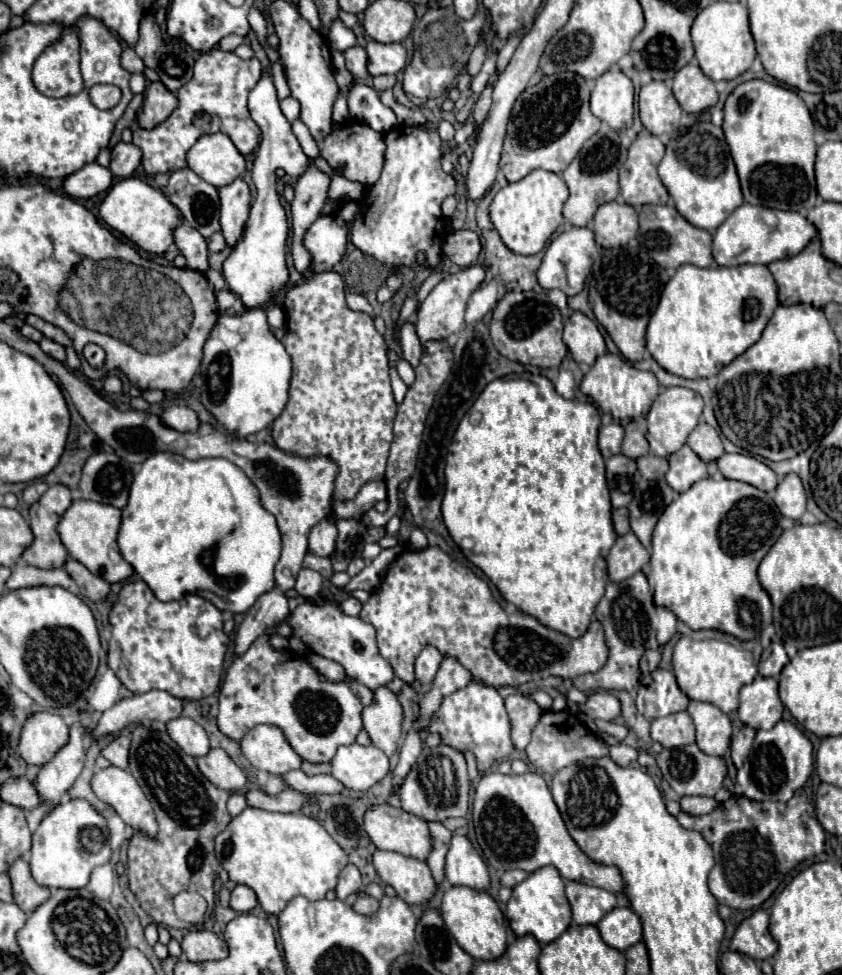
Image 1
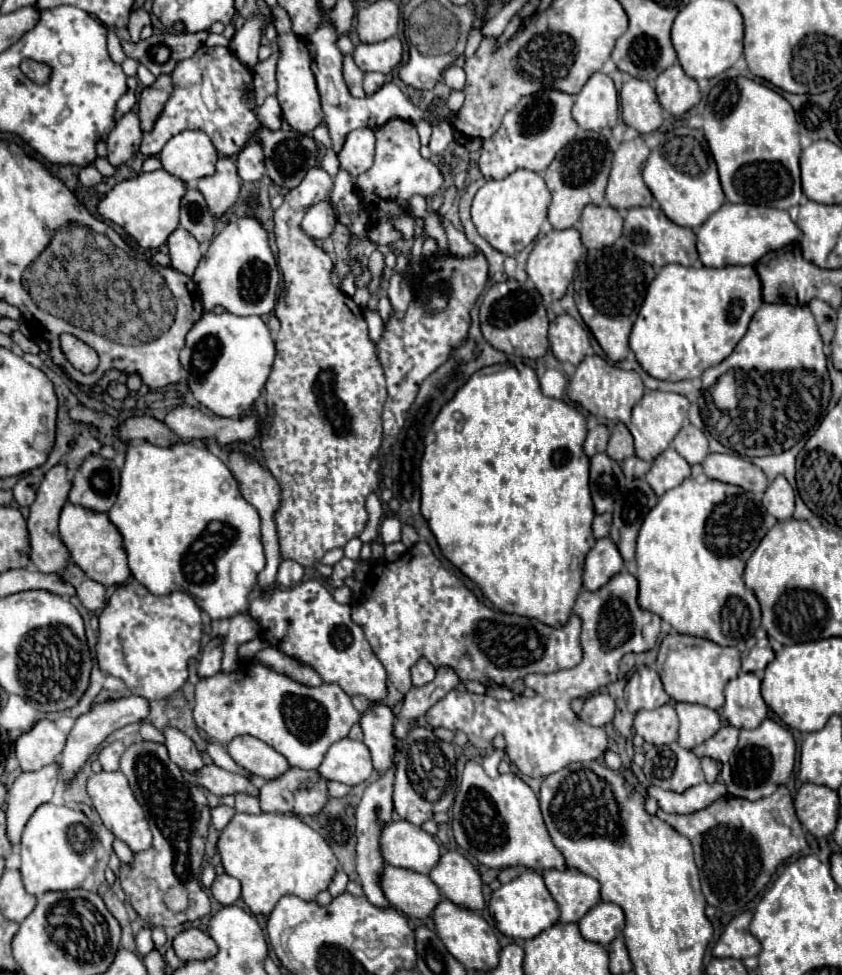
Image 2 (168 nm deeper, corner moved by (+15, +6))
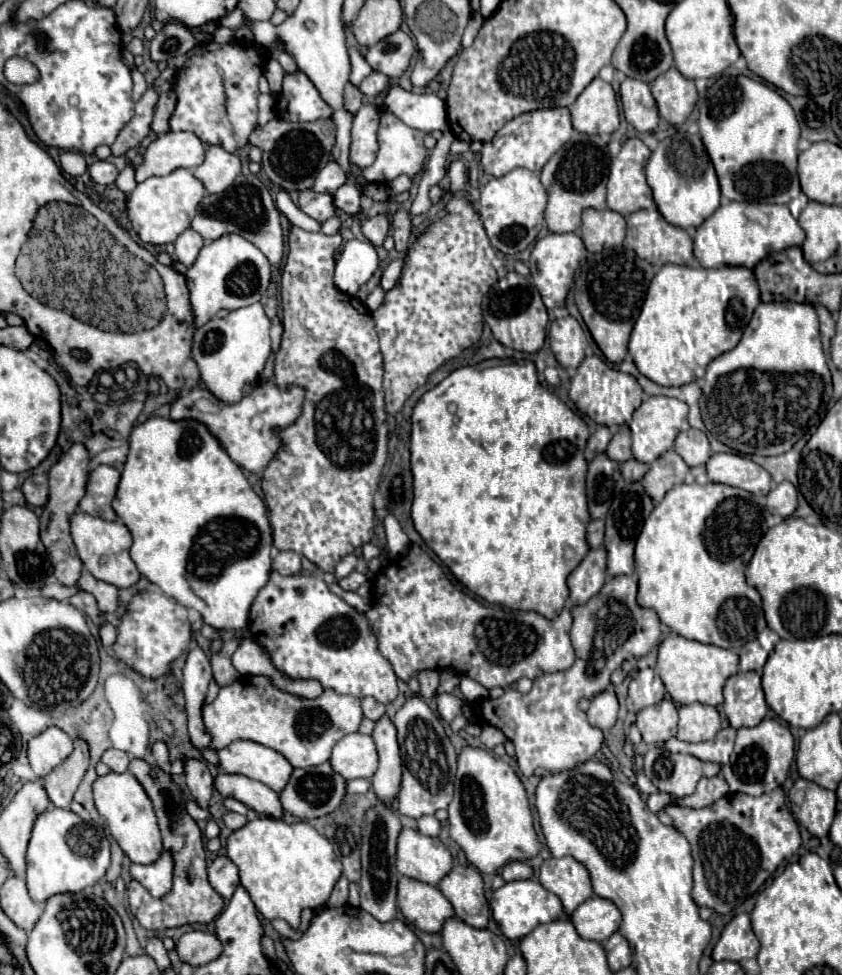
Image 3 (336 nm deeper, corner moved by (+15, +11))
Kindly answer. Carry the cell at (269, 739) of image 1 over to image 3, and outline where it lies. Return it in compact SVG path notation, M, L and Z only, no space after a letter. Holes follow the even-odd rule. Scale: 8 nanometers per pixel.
M233 741L219 751L219 767L225 773L241 773L255 781L269 785L273 791L281 791L293 767L281 753L255 741Z

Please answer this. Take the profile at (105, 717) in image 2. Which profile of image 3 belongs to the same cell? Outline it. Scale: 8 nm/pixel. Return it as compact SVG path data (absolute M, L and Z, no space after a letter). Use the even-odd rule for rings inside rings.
M77 737L73 753L57 765L47 777L45 777L45 789L55 807L69 807L73 801L73 793L77 791L87 767L89 767L89 745L85 739Z

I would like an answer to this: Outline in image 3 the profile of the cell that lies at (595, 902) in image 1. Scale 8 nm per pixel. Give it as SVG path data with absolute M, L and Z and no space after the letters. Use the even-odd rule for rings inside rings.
M573 857L545 859L539 871L539 883L561 899L567 915L571 915L585 899L593 895L587 867Z

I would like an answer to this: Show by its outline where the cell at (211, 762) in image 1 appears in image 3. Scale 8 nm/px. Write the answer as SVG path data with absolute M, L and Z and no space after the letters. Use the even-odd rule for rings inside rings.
M219 773L215 777L215 789L223 797L233 797L243 801L247 807L255 809L261 815L271 815L271 817L281 817L283 807L279 803L277 793L269 789L267 785L253 781L245 775L233 775L233 773Z

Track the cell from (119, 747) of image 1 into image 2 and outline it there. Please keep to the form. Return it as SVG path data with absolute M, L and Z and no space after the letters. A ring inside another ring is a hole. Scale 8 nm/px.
M113 742L113 744L109 744L107 748L103 748L99 752L97 760L101 762L101 766L103 766L105 772L115 772L115 770L119 770L119 760L121 760L123 752L125 752L123 742Z

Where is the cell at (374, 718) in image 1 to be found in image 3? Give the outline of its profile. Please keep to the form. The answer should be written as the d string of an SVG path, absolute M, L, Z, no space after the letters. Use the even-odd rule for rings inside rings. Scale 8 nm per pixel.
M383 715L381 719L375 721L375 729L371 737L379 753L379 767L371 783L377 797L385 803L391 803L401 783L401 753L399 753L399 743L397 743L397 729L393 721L387 715Z

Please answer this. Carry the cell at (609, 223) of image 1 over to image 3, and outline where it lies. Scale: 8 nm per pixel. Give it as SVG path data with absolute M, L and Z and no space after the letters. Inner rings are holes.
M585 209L581 239L589 251L621 245L625 237L625 217L611 209Z

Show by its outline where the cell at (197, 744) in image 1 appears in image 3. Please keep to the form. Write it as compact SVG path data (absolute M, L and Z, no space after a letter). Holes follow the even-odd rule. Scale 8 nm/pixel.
M185 757L183 763L185 763L189 791L195 795L195 799L201 807L207 807L207 801L213 791L213 777L209 773L207 763L203 759L193 759L193 757Z

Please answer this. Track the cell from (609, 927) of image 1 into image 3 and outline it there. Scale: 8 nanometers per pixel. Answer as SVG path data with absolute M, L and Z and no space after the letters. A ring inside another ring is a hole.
M593 895L589 897L589 901L581 903L575 909L571 921L583 939L593 939L601 943L619 929L621 911L613 905L613 901Z

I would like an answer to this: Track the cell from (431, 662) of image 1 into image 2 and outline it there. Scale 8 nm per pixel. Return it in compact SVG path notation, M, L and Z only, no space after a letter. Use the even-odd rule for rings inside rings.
M421 658L421 660L413 666L411 676L413 676L413 684L415 684L415 686L425 686L425 684L433 682L433 678L435 678L435 668L433 668L425 658Z

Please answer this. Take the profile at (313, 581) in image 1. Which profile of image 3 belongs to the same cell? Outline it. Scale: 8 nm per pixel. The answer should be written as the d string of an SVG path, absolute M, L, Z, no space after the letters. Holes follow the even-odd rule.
M281 551L273 559L273 569L281 575L297 575L301 573L301 555L297 555L295 551Z

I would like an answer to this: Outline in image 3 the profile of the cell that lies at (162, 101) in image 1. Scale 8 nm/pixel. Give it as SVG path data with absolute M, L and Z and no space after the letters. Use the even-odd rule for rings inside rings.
M161 93L159 99L157 99L157 105L155 105L155 115L153 115L153 123L151 123L151 131L153 133L167 133L169 131L169 117L175 109L175 103L177 103L177 95L173 99L173 95L169 97L167 93Z

